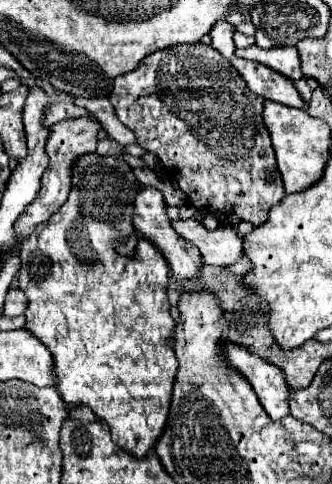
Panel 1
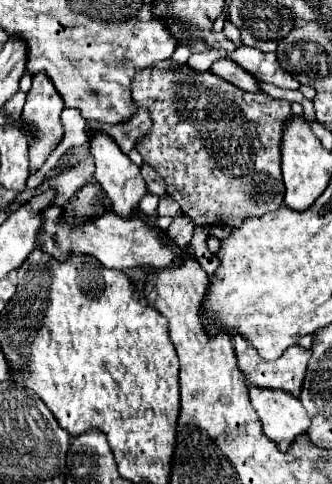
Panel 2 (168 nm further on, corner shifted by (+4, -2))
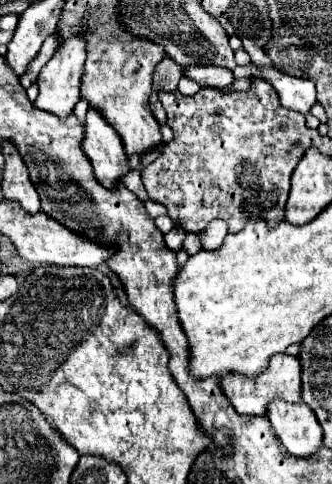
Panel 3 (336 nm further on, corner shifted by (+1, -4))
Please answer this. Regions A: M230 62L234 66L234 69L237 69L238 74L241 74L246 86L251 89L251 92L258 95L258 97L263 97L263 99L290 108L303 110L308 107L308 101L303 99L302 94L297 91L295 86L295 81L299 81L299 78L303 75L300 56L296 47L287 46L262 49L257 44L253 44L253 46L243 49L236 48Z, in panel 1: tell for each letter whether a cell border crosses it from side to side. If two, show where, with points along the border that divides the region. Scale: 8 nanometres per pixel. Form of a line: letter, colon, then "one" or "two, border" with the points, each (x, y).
A: two, border (234, 56), (258, 61), (294, 81)

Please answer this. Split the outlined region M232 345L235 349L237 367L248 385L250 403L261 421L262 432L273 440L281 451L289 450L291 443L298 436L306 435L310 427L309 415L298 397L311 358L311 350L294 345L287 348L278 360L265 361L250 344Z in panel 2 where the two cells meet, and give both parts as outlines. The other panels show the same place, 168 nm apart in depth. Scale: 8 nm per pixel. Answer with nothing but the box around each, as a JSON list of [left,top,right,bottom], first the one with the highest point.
[[232,344,311,397],[248,385,310,451]]

